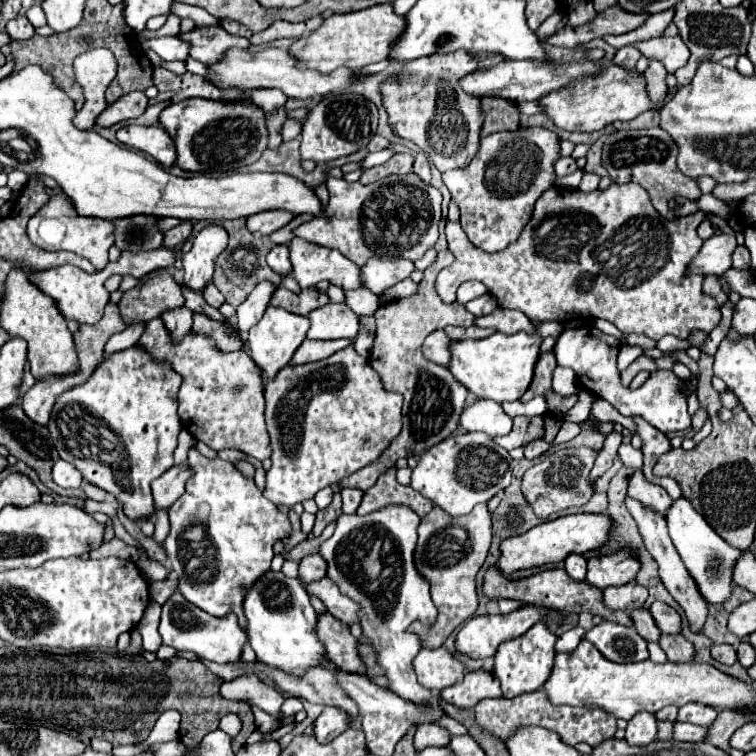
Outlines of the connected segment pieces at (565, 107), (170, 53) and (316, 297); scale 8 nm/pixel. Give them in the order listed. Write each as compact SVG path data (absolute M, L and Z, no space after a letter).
M613 65L605 67L605 71L599 77L579 79L575 85L569 85L561 91L541 97L541 103L545 103L543 115L549 117L553 125L565 131L579 131L579 133L599 131L613 121L635 119L639 113L653 107L645 91L645 79L633 77L625 73L621 67L613 67Z
M179 35L175 37L159 37L143 43L143 49L153 49L157 55L161 55L167 61L185 61L191 51L191 43L183 41Z
M279 287L275 291L275 295L271 297L271 305L275 307L283 307L283 309L291 309L291 313L297 313L297 315L307 316L313 309L317 307L323 307L325 303L329 303L329 295L319 289L303 289L301 293L293 293Z

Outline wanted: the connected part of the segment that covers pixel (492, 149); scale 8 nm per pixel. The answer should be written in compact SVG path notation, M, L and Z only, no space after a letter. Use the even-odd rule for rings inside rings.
M519 127L517 131L501 131L501 133L493 133L481 139L479 151L467 167L443 173L443 181L447 189L451 191L453 201L461 209L461 227L473 245L477 245L483 251L493 253L517 241L523 227L531 219L535 201L543 195L543 191L555 185L555 179L557 179L555 161L561 159L559 151L561 149L559 149L557 133L543 129L543 127Z

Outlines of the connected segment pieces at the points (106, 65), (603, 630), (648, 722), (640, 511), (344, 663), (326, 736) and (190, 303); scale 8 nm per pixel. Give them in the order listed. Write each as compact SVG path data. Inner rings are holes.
M91 49L75 59L75 79L83 87L85 103L73 117L75 127L91 129L95 117L107 107L105 91L117 73L115 57L109 49Z
M601 621L593 629L585 633L585 639L591 641L609 661L615 663L633 663L633 661L645 661L649 657L647 653L647 641L633 631L633 627L625 627L611 621Z
M639 711L633 715L633 719L627 721L625 739L629 745L647 745L657 735L657 721L655 715L649 715L647 711Z
M625 497L625 507L633 515L633 519L637 521L637 527L639 527L639 533L645 541L647 551L653 555L653 559L659 565L659 575L661 575L663 585L673 595L673 599L683 607L691 629L701 631L705 617L707 617L707 603L705 603L705 599L701 599L701 595L697 595L697 585L693 583L693 579L689 579L689 571L685 571L685 565L681 563L681 557L677 555L677 551L675 551L675 547L669 539L669 533L667 533L667 527L665 527L665 517L657 515L657 511L647 511L643 503L637 503L637 499L629 499L629 497Z
M327 611L317 613L317 639L321 639L327 657L333 659L339 669L349 673L365 673L365 665L355 649L357 639L349 633L347 623L341 623Z
M325 707L315 721L315 737L319 743L329 743L339 733L347 731L351 723L353 719L349 719L349 715L345 715L345 711L341 711L339 707Z
M181 283L181 287L183 287L183 297L185 297L185 307L187 307L187 309L191 309L191 311L195 311L195 313L205 313L205 315L209 315L211 319L217 319L217 321L227 321L215 307L209 307L209 305L205 303L205 299L203 299L201 293L187 291L187 287L185 287L183 283Z

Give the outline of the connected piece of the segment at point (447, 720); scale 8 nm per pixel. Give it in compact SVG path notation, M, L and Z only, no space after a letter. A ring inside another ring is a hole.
M443 717L443 719L439 719L437 721L441 727L445 727L451 735L467 735L467 729L459 723L459 721L455 721L455 719L451 719L451 717Z

